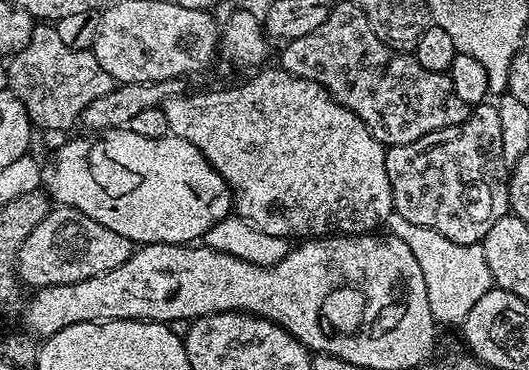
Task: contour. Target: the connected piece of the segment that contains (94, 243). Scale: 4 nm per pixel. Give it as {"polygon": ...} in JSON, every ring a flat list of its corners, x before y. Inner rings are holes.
{"polygon":[[56,204,46,220,26,236,16,257,16,274,23,285,25,282,31,288,69,286,122,268,122,264,130,260,133,249,134,243,126,240,126,236,102,228,98,220,90,220,90,216,78,208]]}

